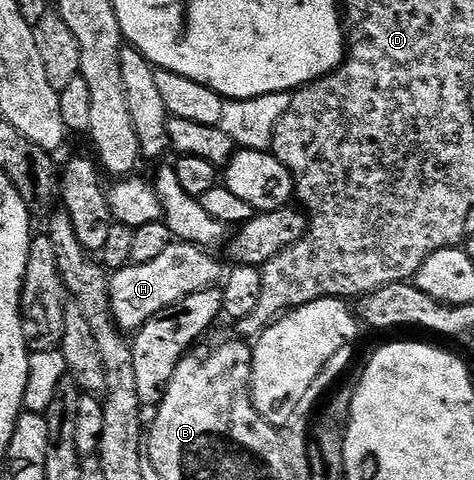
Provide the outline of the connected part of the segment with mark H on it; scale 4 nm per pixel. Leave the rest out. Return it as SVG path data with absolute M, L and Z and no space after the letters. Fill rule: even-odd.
M174 243L167 247L167 251L163 251L163 255L151 259L151 263L130 263L114 272L109 278L109 286L113 318L118 329L126 335L132 335L143 327L143 323L147 323L147 319L171 307L171 303L179 303L179 299L187 299L187 295L214 288L222 273L216 259L209 253L212 252L200 245Z

